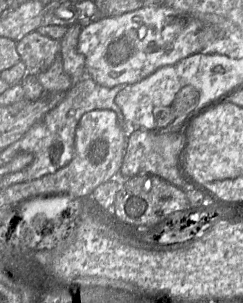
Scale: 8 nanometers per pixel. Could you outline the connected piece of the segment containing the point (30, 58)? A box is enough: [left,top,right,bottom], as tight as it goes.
[16,31,60,75]

